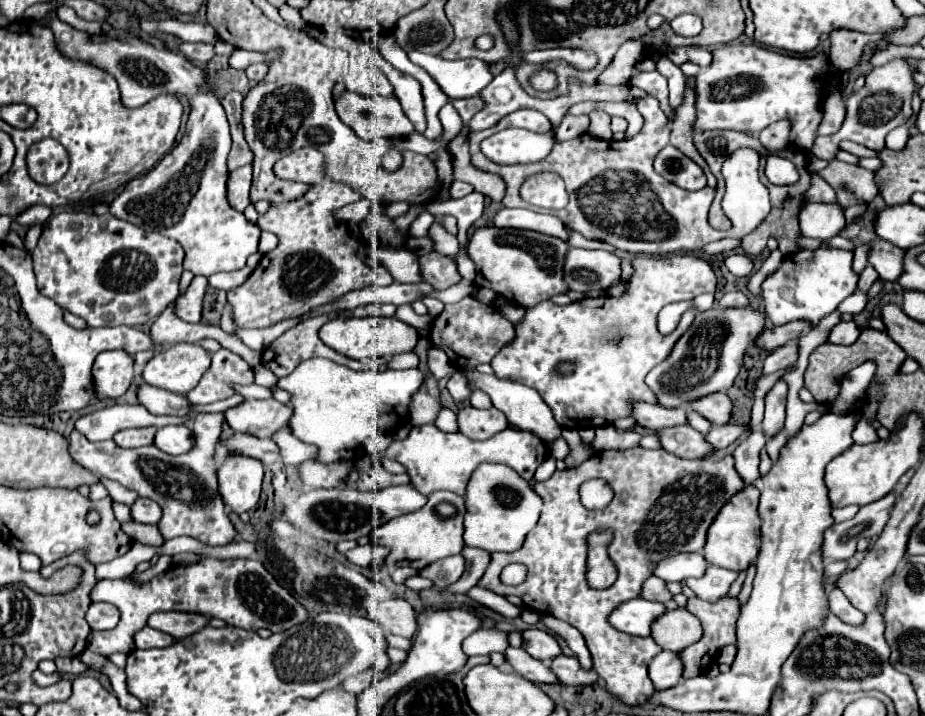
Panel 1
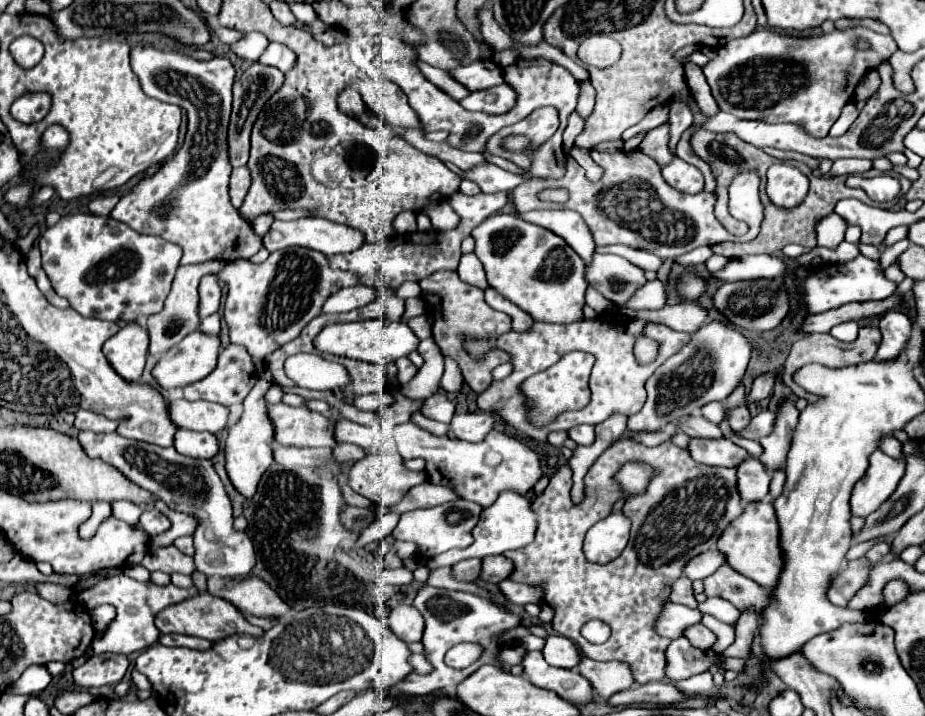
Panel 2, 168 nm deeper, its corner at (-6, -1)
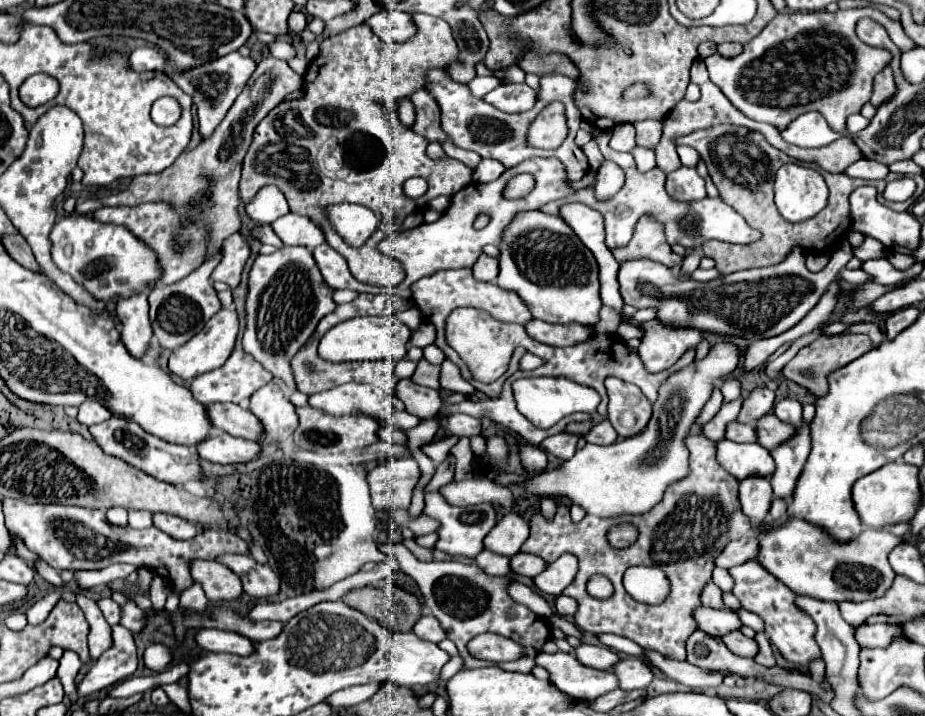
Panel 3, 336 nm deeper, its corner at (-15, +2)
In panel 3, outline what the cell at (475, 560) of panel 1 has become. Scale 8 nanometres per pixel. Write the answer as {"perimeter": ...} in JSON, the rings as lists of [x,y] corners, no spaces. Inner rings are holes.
{"perimeter":[[[515,554],[511,558],[511,568],[515,574],[521,574],[521,576],[537,576],[539,572],[543,572],[549,564],[541,558],[541,556],[535,556],[535,554]]]}

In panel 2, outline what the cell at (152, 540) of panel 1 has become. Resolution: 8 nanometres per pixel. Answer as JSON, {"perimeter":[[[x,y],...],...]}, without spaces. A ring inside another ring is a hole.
{"perimeter":[[[174,545],[168,547],[160,547],[154,549],[150,555],[146,555],[142,559],[142,565],[150,571],[164,571],[164,573],[184,573],[184,575],[192,575],[194,571],[194,559],[184,555],[180,549],[176,549]]]}

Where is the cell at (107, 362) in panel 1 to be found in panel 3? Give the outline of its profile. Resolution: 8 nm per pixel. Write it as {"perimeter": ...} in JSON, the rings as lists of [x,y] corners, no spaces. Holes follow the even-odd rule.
{"perimeter":[[[135,294],[129,298],[121,298],[115,304],[117,318],[123,324],[123,344],[129,350],[131,356],[143,358],[147,344],[153,336],[151,322],[149,322],[149,312],[147,312],[147,294]]]}

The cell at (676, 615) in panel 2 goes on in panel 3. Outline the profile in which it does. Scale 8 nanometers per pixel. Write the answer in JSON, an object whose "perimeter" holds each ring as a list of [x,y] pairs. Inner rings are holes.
{"perimeter":[[[697,608],[693,612],[697,624],[699,624],[699,630],[711,634],[711,636],[725,636],[729,632],[735,632],[739,630],[743,624],[739,620],[739,614],[735,610],[713,610],[713,608]]]}

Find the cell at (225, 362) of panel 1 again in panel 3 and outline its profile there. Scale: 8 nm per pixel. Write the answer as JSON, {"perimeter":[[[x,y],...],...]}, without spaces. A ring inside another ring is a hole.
{"perimeter":[[[235,350],[223,366],[197,376],[191,382],[189,390],[193,392],[193,398],[205,406],[211,402],[235,402],[242,408],[248,409],[251,394],[257,392],[267,382],[271,382],[271,374],[267,374],[267,370],[263,370],[263,366],[257,360],[253,360],[247,352]]]}

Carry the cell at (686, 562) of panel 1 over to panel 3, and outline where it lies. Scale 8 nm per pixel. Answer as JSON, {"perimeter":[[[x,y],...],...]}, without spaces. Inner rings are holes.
{"perimeter":[[[745,536],[745,538],[739,538],[739,540],[727,544],[725,550],[717,556],[715,564],[721,568],[731,568],[731,566],[739,566],[739,564],[745,564],[747,560],[757,558],[757,554],[759,554],[757,538]]]}

